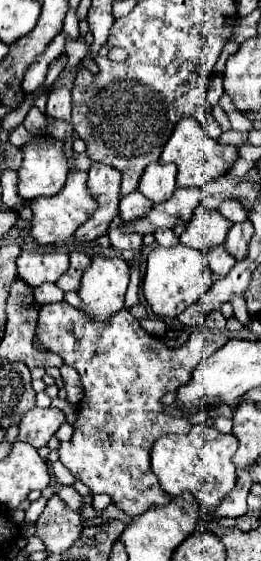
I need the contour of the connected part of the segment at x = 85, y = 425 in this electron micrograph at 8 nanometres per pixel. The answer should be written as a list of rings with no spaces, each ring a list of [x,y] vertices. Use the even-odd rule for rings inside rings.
[[[60,301],[60,303],[54,303],[54,305],[44,305],[44,307],[40,309],[40,319],[38,319],[38,327],[36,327],[36,337],[46,345],[48,351],[58,353],[58,355],[64,359],[66,365],[74,367],[74,369],[78,371],[78,375],[80,375],[80,381],[82,381],[82,393],[84,393],[84,395],[82,395],[82,399],[80,399],[80,403],[78,403],[78,417],[76,417],[76,423],[74,423],[74,435],[72,435],[70,441],[64,441],[64,443],[60,445],[60,449],[58,449],[58,455],[60,455],[60,461],[64,463],[64,467],[66,467],[78,481],[82,481],[84,485],[88,485],[94,495],[96,495],[96,493],[106,493],[106,495],[110,495],[112,501],[114,501],[114,505],[116,505],[118,509],[122,509],[126,515],[142,515],[144,509],[148,511],[148,507],[158,507],[158,505],[170,503],[172,497],[160,487],[156,475],[154,475],[152,469],[150,469],[150,449],[152,449],[154,439],[162,437],[164,433],[188,433],[190,427],[192,427],[192,423],[190,423],[190,419],[186,419],[186,417],[172,417],[172,415],[164,413],[164,405],[162,405],[160,399],[162,399],[168,391],[178,391],[180,385],[186,385],[186,383],[190,381],[190,377],[192,377],[192,369],[194,369],[202,359],[206,359],[206,357],[210,357],[212,353],[216,353],[216,351],[228,341],[228,333],[224,333],[224,331],[214,331],[214,329],[208,329],[208,327],[200,327],[200,329],[196,329],[196,331],[190,333],[190,337],[188,337],[188,341],[186,341],[184,345],[180,345],[180,347],[168,347],[160,337],[148,335],[148,333],[140,327],[140,323],[132,317],[132,313],[130,313],[128,309],[122,309],[120,313],[110,315],[106,321],[94,321],[94,319],[88,317],[86,313],[70,307],[66,301]]]

